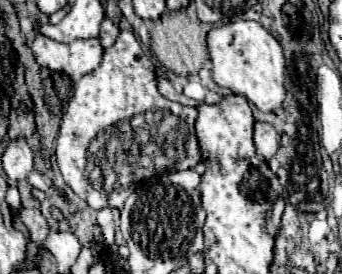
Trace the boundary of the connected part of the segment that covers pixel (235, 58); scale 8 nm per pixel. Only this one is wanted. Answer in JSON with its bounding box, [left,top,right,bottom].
[207,20,287,112]

